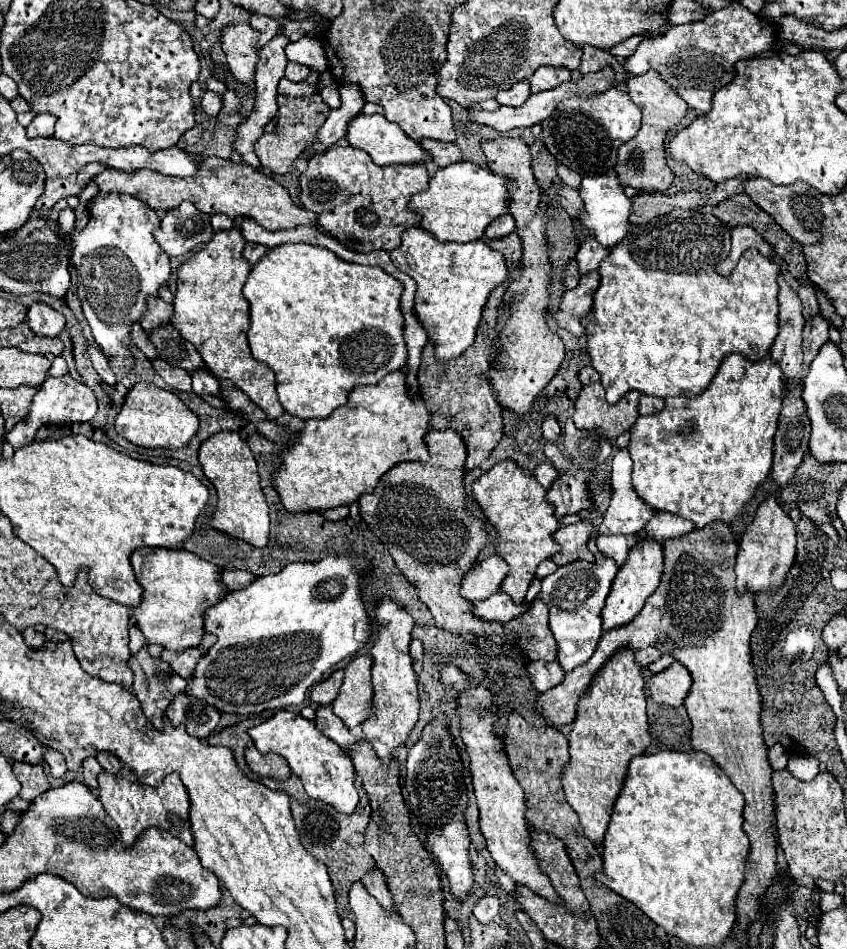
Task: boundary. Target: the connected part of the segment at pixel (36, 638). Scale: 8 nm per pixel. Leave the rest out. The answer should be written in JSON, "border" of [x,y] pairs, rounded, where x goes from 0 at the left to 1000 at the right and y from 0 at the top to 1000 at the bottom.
{"border":[[[30,662],[25,668],[27,668],[34,683],[48,683],[53,679],[53,668],[44,666],[41,662]]]}

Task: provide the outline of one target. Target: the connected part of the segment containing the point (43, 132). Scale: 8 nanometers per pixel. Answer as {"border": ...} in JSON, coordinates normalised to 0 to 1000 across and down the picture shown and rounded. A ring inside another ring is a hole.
{"border":[[[44,120],[39,124],[39,129],[32,133],[32,143],[34,145],[53,145],[53,143],[63,143],[65,137],[65,122],[60,120]]]}

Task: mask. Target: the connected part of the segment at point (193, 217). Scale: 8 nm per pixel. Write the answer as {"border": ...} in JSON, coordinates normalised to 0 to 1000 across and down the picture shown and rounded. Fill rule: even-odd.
{"border":[[[216,213],[197,223],[183,251],[200,270],[214,270],[233,257],[244,257],[249,253],[251,240],[247,230],[249,228],[242,228],[242,223],[233,221],[226,213]]]}

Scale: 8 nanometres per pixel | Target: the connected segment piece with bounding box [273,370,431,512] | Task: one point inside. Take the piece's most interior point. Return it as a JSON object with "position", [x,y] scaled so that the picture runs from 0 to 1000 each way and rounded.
{"position":[396,485]}

